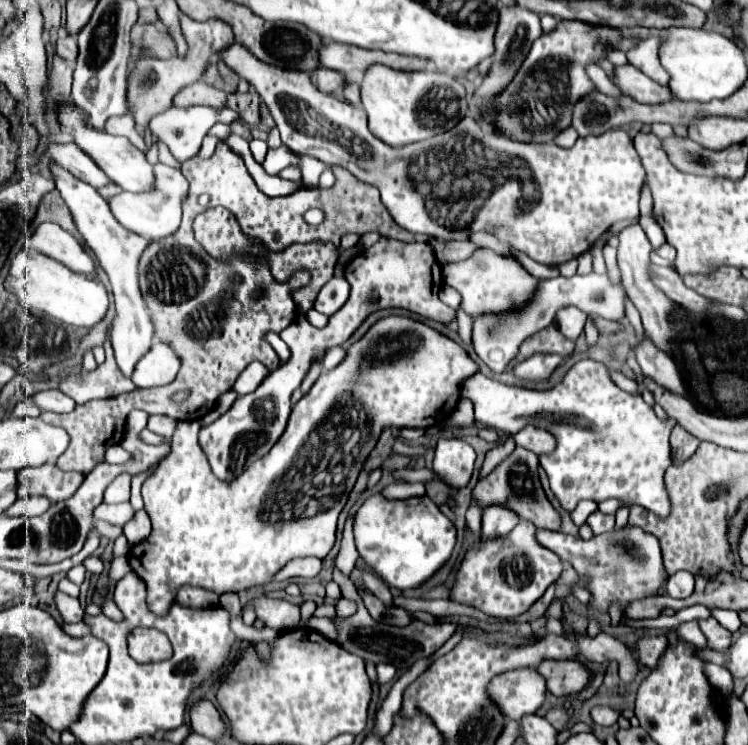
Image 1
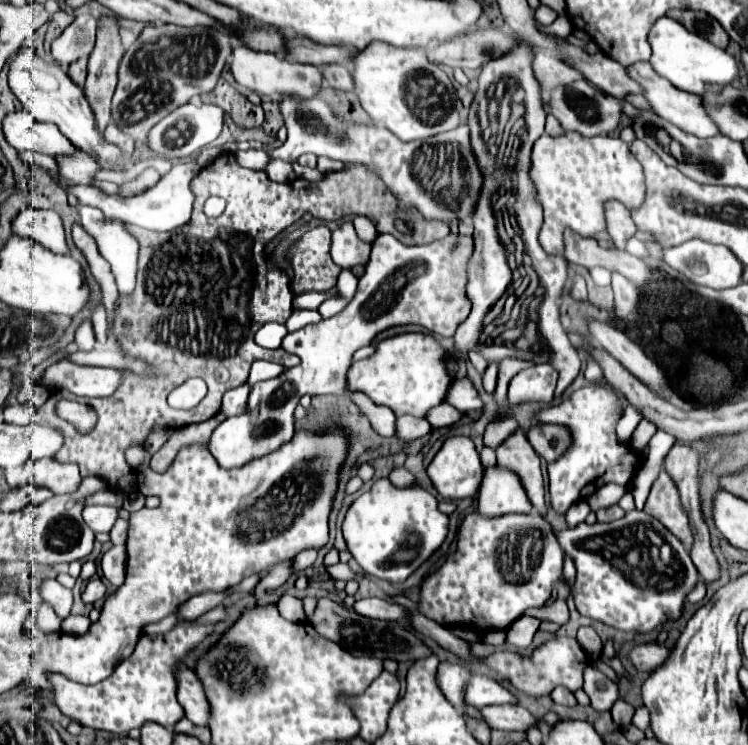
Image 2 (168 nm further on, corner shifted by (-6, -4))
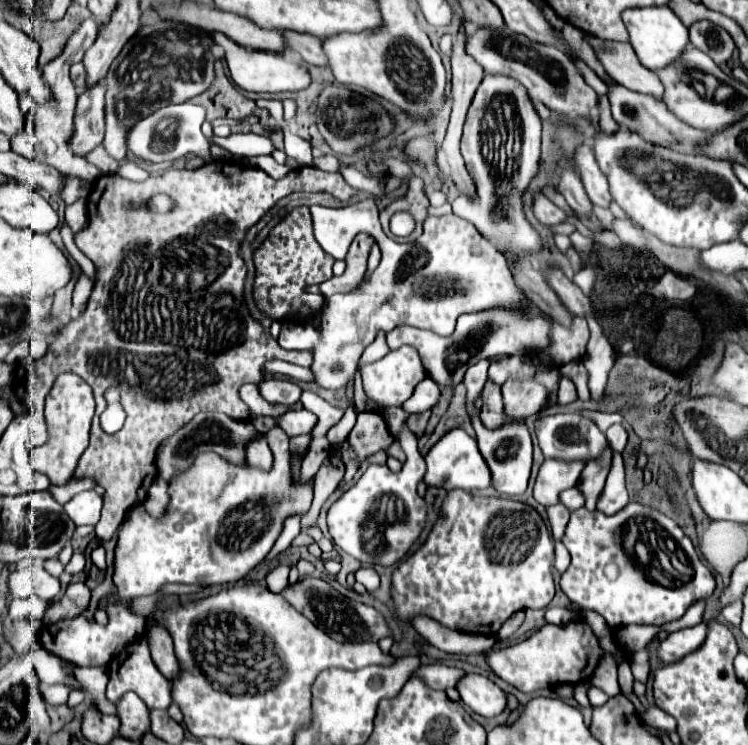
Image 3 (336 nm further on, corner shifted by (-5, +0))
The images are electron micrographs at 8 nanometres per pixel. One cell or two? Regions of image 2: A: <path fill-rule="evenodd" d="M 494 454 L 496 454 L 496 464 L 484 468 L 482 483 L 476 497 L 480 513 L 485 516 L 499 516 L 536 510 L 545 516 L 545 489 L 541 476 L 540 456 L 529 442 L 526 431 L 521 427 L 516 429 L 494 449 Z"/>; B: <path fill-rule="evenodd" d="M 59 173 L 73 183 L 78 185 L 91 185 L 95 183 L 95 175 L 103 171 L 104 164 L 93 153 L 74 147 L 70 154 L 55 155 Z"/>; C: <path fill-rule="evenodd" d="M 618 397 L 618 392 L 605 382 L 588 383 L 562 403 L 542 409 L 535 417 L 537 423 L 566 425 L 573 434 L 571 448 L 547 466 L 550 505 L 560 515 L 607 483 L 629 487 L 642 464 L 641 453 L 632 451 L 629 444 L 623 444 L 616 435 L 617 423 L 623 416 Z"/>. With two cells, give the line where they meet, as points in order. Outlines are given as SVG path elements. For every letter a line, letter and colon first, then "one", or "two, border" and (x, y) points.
A: two, border (496, 464), (499, 463), (510, 467), (519, 476), (524, 491), (534, 509)
B: one
C: one

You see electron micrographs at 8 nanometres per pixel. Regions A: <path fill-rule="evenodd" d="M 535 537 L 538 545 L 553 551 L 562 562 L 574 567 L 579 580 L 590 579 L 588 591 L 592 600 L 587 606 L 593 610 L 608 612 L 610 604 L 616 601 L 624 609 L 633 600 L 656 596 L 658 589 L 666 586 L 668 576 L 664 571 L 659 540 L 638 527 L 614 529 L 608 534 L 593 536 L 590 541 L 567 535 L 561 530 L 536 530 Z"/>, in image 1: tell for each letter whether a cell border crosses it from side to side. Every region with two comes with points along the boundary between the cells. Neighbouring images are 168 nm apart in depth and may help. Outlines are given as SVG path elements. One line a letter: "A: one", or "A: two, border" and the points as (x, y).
A: one

